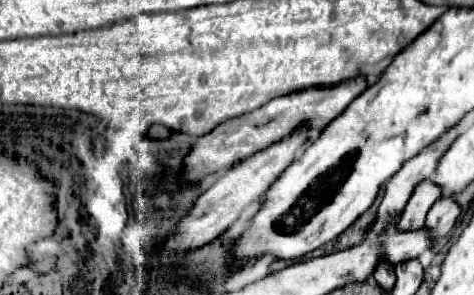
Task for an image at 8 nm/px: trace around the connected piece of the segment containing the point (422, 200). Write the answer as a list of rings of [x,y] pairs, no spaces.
[[[430,179],[422,181],[416,189],[414,189],[414,195],[408,199],[402,215],[400,215],[400,221],[396,223],[396,229],[398,231],[408,231],[408,229],[422,229],[424,227],[424,221],[426,221],[426,215],[428,215],[428,209],[432,207],[432,203],[440,197],[440,187],[436,183],[432,183]]]

